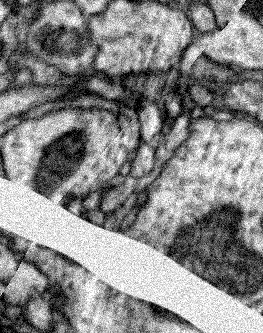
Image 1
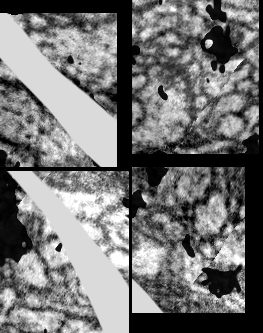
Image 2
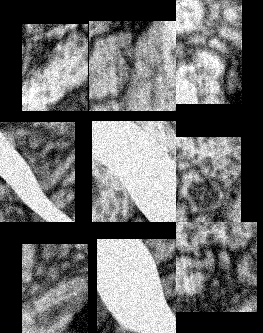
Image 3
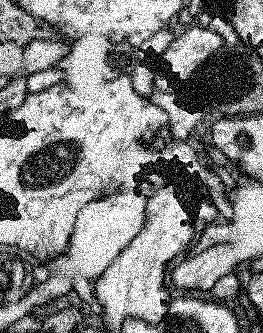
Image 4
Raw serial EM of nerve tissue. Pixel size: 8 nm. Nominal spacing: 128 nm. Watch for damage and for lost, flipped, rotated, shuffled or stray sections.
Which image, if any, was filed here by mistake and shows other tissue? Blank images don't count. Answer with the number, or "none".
2

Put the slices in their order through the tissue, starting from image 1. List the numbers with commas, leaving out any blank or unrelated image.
1, 3, 4

